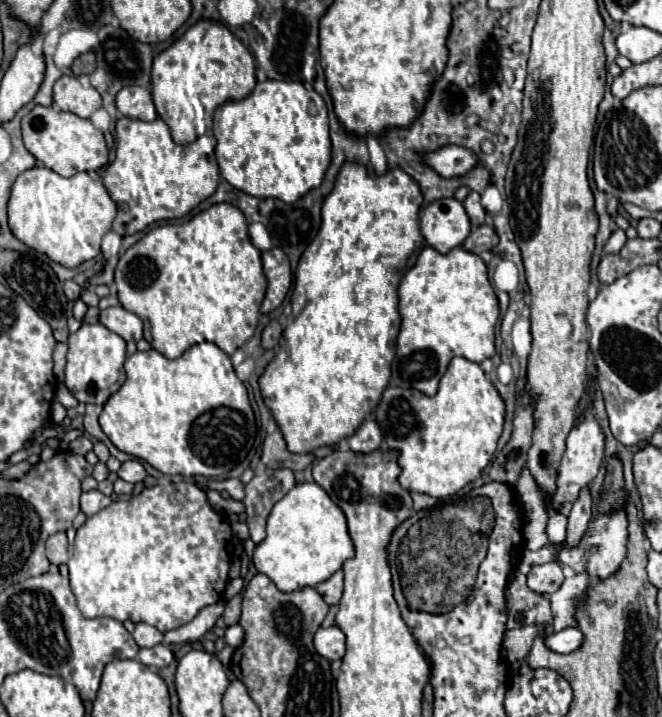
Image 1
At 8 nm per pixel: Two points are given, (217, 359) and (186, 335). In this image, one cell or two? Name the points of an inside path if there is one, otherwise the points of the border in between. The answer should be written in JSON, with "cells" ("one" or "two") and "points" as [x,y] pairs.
{"cells":"two","points":[[172,359],[179,358],[189,348],[192,348],[195,344],[202,344],[204,341],[216,344],[223,352],[230,355]]}

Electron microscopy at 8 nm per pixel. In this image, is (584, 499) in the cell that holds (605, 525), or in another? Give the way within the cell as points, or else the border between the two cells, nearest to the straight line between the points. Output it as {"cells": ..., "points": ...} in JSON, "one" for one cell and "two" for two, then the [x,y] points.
{"cells":"two","points":[[559,548],[577,548],[578,543],[587,531],[589,522],[595,514]]}

